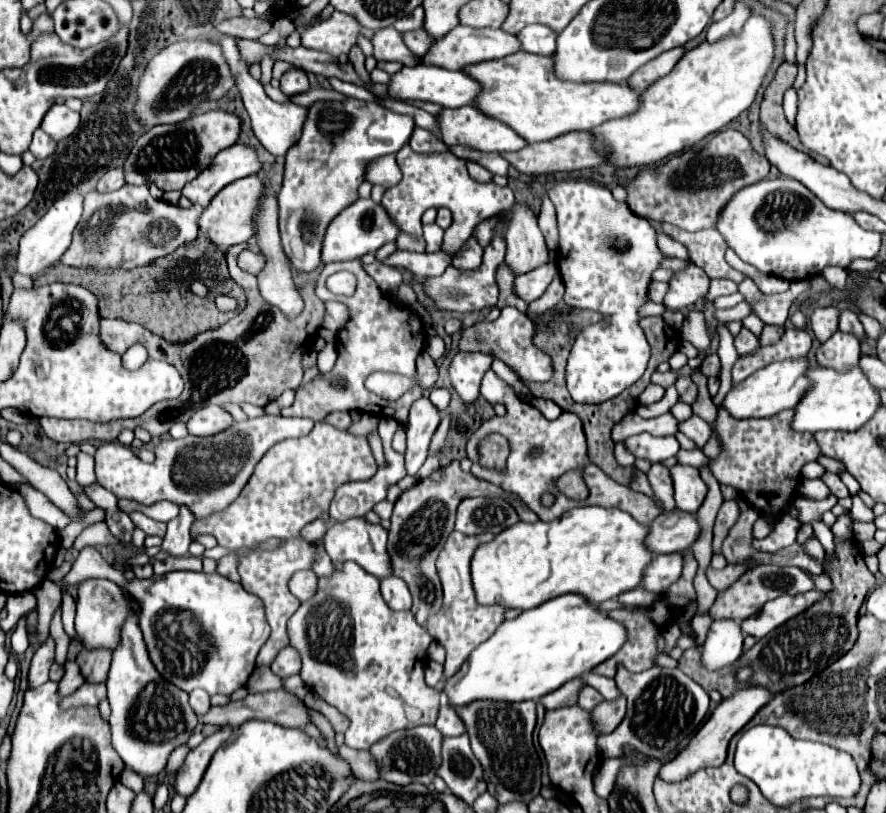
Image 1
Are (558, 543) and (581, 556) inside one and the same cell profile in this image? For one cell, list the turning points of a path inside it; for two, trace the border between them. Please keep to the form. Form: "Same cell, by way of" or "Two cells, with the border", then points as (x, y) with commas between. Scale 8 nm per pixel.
Same cell, by way of (581, 554)

